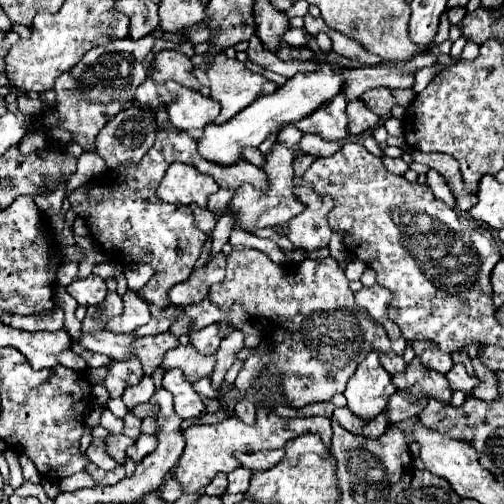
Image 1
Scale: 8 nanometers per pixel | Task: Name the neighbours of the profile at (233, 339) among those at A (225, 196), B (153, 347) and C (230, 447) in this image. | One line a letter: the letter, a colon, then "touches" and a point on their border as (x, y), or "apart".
A: apart
B: apart
C: apart

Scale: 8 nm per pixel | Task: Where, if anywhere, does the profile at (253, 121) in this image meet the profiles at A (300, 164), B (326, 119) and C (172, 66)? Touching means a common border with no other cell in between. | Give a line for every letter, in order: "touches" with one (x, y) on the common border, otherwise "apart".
A: apart
B: touches (317, 109)
C: apart

